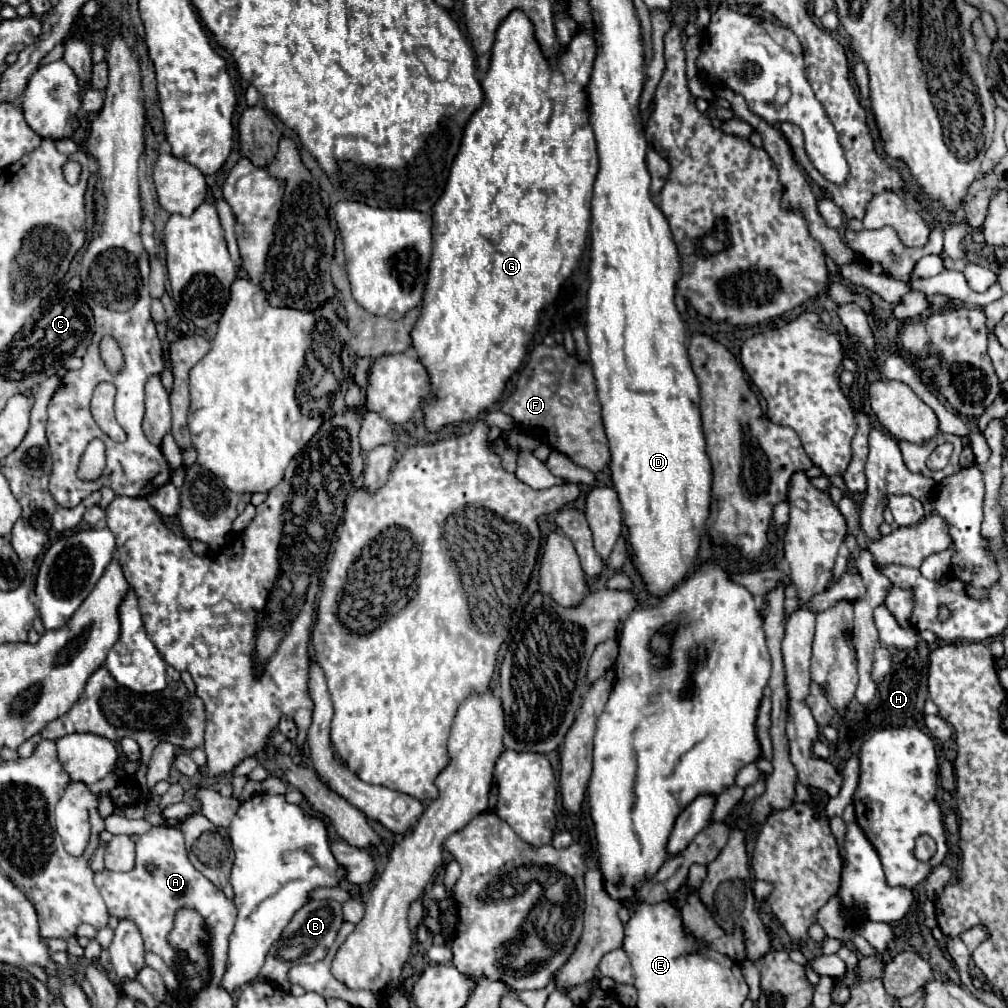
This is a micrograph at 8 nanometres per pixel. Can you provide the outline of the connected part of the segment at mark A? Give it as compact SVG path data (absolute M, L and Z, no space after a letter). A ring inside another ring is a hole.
M153 827L137 841L137 859L135 867L127 873L113 873L101 871L95 873L95 883L105 899L105 905L111 915L117 919L131 917L145 941L145 951L157 953L175 973L179 967L177 953L167 943L167 933L173 927L173 913L177 907L193 907L197 909L211 933L209 941L209 957L211 957L211 985L219 985L221 975L225 971L225 951L227 951L227 937L233 927L233 919L237 915L235 903L225 897L209 879L205 879L189 861L185 851L185 841L181 831L175 827ZM147 863L155 865L155 871L149 873L145 869Z

